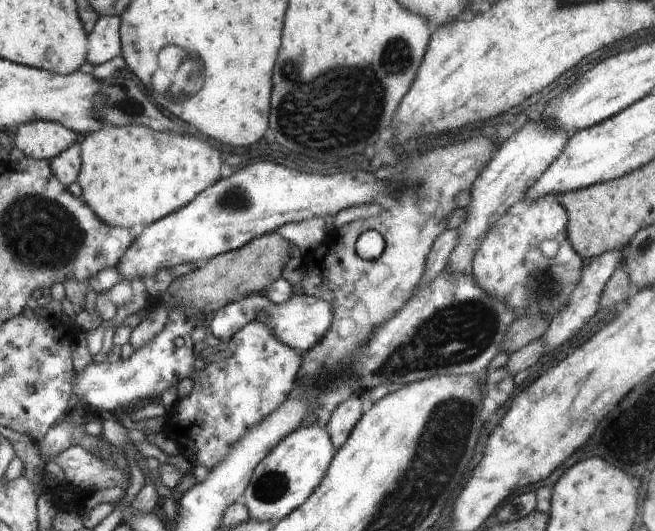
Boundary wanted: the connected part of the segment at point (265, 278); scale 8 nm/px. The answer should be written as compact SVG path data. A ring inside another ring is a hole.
M277 232L263 234L253 238L242 248L226 251L224 254L202 261L200 266L185 275L174 278L167 286L166 292L155 299L157 296L149 297L149 307L141 310L138 314L142 321L152 315L152 311L158 306L164 308L182 308L186 314L196 316L205 323L204 330L208 330L214 314L227 304L243 299L254 293L261 293L273 282L282 277L282 270L290 259L288 252L290 244Z

